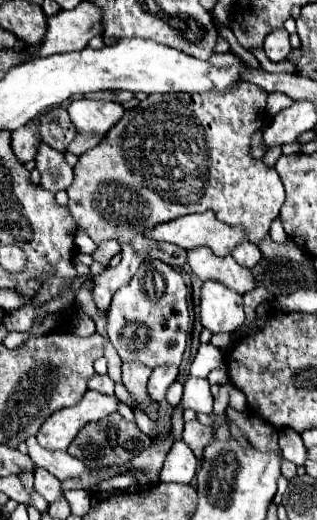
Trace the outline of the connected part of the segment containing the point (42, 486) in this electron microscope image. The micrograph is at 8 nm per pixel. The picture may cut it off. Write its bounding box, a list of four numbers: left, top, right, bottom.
[35,467,63,501]

